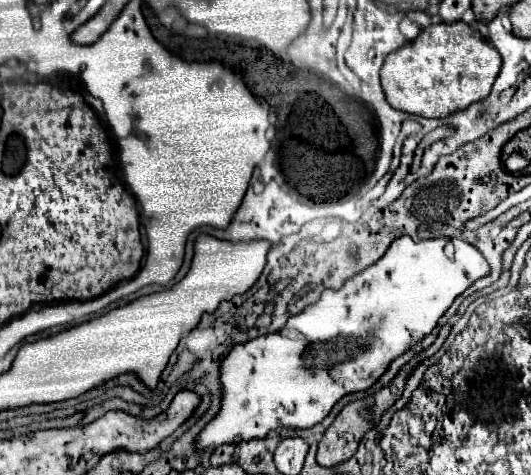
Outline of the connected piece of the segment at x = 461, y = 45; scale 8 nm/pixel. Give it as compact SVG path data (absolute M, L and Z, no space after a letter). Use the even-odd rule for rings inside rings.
M456 21L422 29L414 41L386 57L380 77L384 95L394 109L420 117L446 117L486 99L500 69L500 53L480 35L480 31L464 21Z

